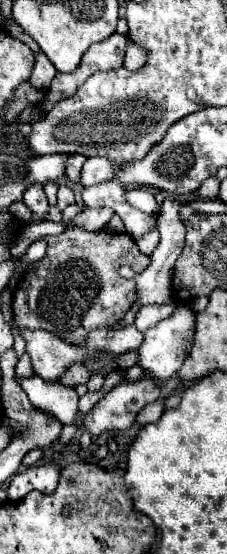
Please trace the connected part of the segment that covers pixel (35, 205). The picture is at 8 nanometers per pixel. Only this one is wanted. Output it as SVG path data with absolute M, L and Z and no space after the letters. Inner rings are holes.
M34 184L28 188L28 192L24 192L24 204L32 210L32 222L46 220L50 206L46 202L46 196L44 196L44 190L40 184Z

